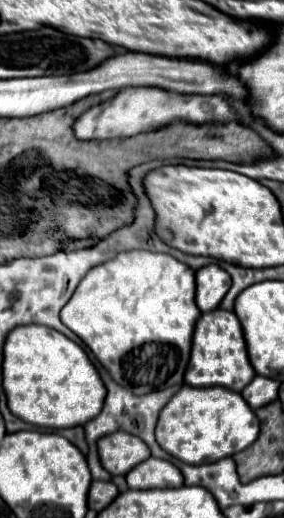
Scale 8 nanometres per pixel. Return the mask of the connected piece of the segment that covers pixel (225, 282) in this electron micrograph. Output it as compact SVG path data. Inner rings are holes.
M211 263L197 271L197 305L199 309L213 311L223 301L225 293L231 287L231 277L225 269Z

